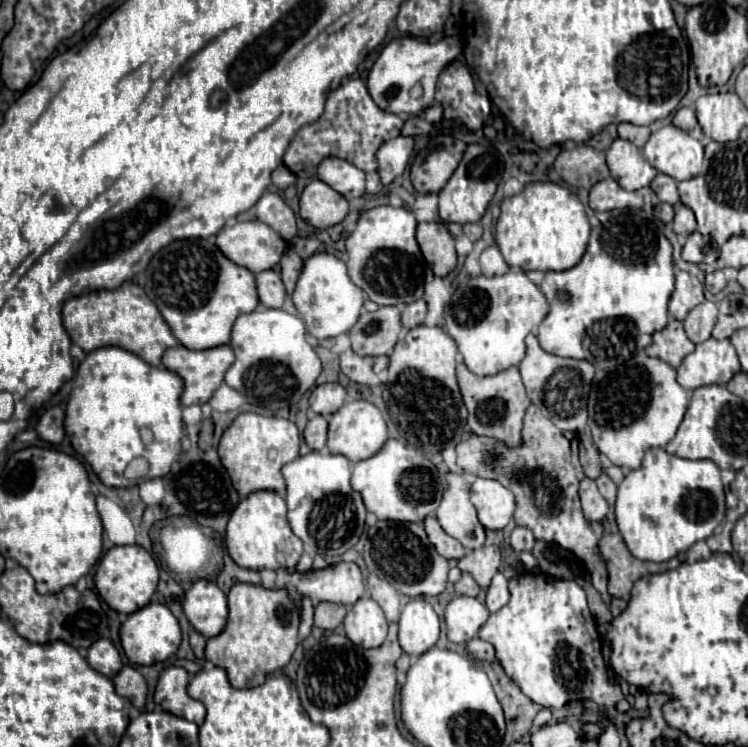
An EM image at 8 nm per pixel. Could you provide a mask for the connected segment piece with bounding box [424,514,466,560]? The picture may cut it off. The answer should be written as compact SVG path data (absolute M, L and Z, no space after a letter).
M430 514L426 520L424 520L424 530L426 530L426 534L428 534L428 540L434 544L434 548L438 550L438 554L440 556L444 556L444 558L462 558L464 556L464 546L456 540L456 538L452 538L450 534L446 534L444 530L442 530L442 526L438 524L438 520Z

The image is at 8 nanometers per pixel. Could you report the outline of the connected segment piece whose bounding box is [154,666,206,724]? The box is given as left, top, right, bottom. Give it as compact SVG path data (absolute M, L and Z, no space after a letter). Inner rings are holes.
M170 666L158 678L158 684L154 690L154 702L164 712L170 712L190 722L202 724L206 716L206 708L202 702L192 700L186 694L186 686L188 686L188 672L184 668Z

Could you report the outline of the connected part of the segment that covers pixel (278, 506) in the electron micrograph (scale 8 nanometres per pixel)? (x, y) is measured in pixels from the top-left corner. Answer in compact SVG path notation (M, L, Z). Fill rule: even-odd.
M268 490L252 492L246 498L242 498L238 506L234 508L228 520L228 526L226 526L226 550L230 558L242 568L250 568L250 570L288 568L292 570L302 556L302 540L296 538L290 530L284 498Z

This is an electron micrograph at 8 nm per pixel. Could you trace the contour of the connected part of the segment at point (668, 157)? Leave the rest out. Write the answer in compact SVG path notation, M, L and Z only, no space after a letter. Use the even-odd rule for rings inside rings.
M666 124L652 132L644 146L644 158L662 174L676 180L688 180L700 172L704 158L702 142L694 140L682 128Z

